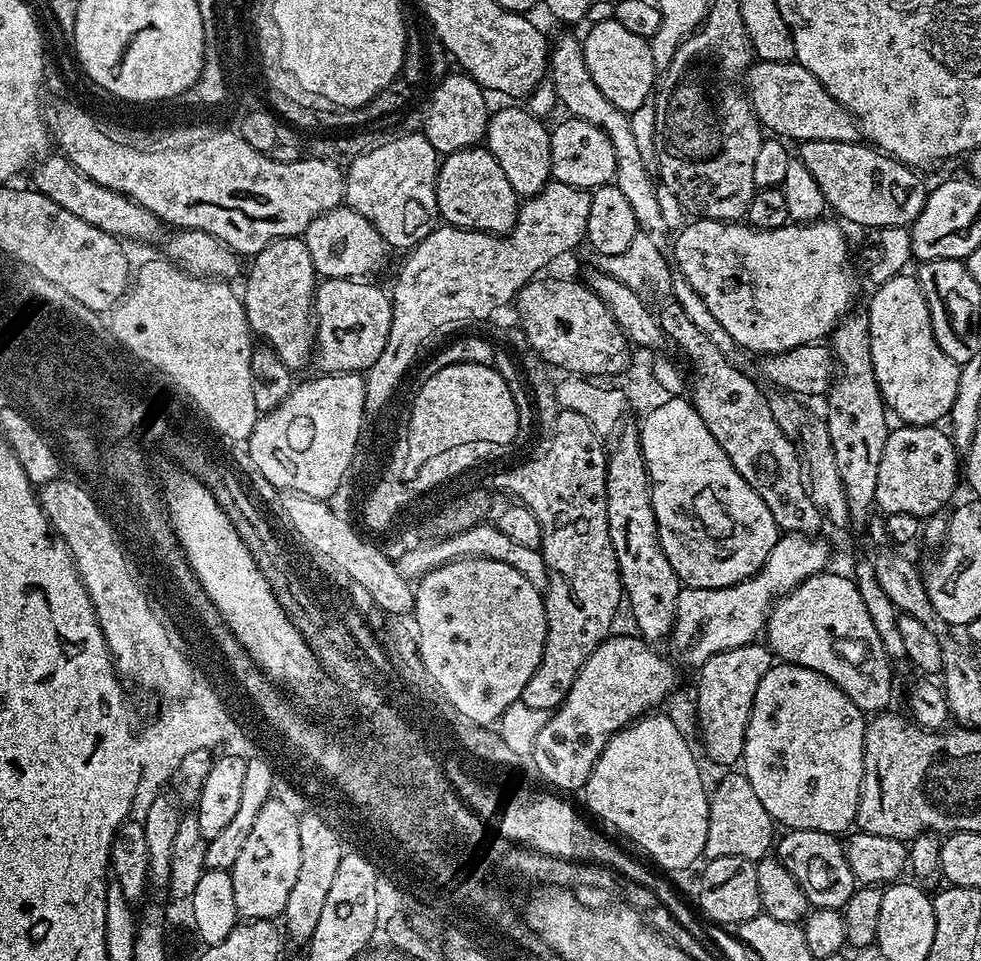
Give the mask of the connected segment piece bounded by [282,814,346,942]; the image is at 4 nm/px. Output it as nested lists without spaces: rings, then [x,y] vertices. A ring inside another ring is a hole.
[[[316,814],[300,816],[298,838],[302,842],[302,866],[298,866],[298,878],[294,882],[294,890],[290,890],[290,899],[286,902],[286,910],[282,917],[286,936],[292,940],[307,942],[312,939],[314,926],[318,926],[318,918],[322,914],[330,886],[338,874],[338,862],[342,862],[346,848],[342,843],[342,836],[333,826],[327,825]]]

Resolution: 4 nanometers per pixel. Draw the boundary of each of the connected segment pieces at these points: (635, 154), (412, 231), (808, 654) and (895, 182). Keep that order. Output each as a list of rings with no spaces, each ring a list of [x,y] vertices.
[[[562,34],[556,40],[553,39],[549,49],[548,80],[555,90],[557,103],[562,108],[564,106],[571,117],[600,126],[607,137],[610,138],[611,145],[614,146],[616,164],[614,183],[619,186],[619,190],[622,191],[634,210],[637,227],[641,231],[651,234],[663,233],[665,224],[656,196],[657,185],[646,172],[639,155],[639,149],[637,149],[637,143],[635,143],[635,137],[633,137],[630,117],[622,110],[618,110],[594,84],[590,72],[586,69],[583,43],[578,36]]]
[[[420,132],[401,135],[377,148],[364,150],[346,165],[343,203],[373,225],[389,249],[410,250],[438,224],[438,153]]]
[[[832,571],[806,578],[793,592],[773,603],[768,613],[766,644],[783,663],[821,672],[837,684],[861,712],[879,714],[891,705],[888,703],[892,700],[894,664],[883,649],[855,580],[851,575],[839,576]]]
[[[803,141],[799,145],[798,159],[804,163],[806,170],[814,174],[814,182],[824,195],[824,203],[829,209],[837,212],[835,215],[841,221],[849,220],[860,228],[873,228],[879,230],[898,226],[908,228],[922,214],[929,194],[929,185],[924,185],[924,180],[917,169],[895,160],[887,152],[877,150],[868,142],[810,142]]]

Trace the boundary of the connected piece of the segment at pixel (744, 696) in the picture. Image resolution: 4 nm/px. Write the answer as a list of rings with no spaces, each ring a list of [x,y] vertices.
[[[753,642],[741,648],[726,650],[722,654],[714,654],[707,662],[699,665],[696,720],[700,723],[700,740],[704,743],[704,752],[714,763],[728,764],[724,766],[741,763],[754,694],[758,690],[758,682],[762,682],[762,674],[766,674],[773,663],[773,653],[763,643]]]

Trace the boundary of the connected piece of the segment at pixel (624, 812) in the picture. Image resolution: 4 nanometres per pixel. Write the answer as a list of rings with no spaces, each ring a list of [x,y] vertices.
[[[649,714],[610,738],[593,766],[592,773],[588,775],[582,796],[588,799],[589,810],[598,819],[605,820],[610,827],[629,836],[646,855],[652,856],[651,863],[657,869],[671,874],[670,872],[680,872],[683,868],[690,867],[696,859],[704,856],[710,792],[707,787],[704,789],[700,768],[696,765],[683,734],[676,729],[676,724],[670,717],[660,715]]]

